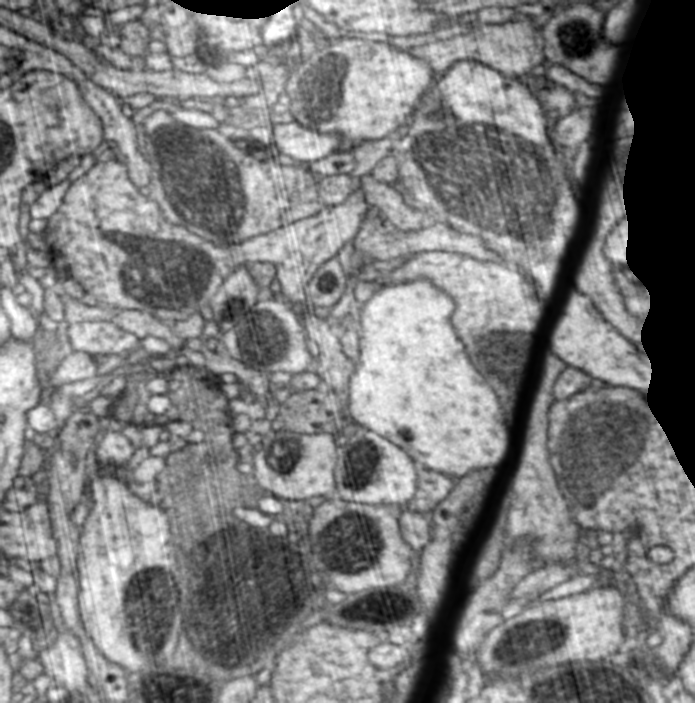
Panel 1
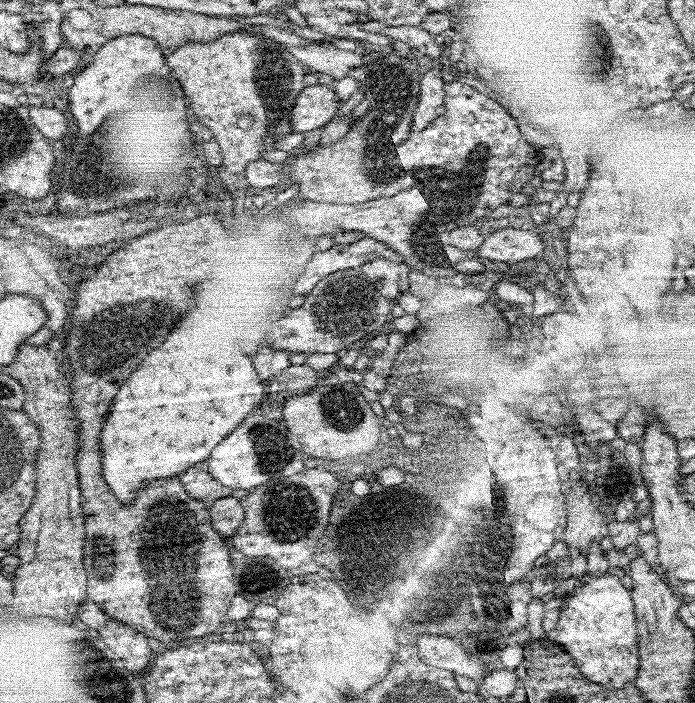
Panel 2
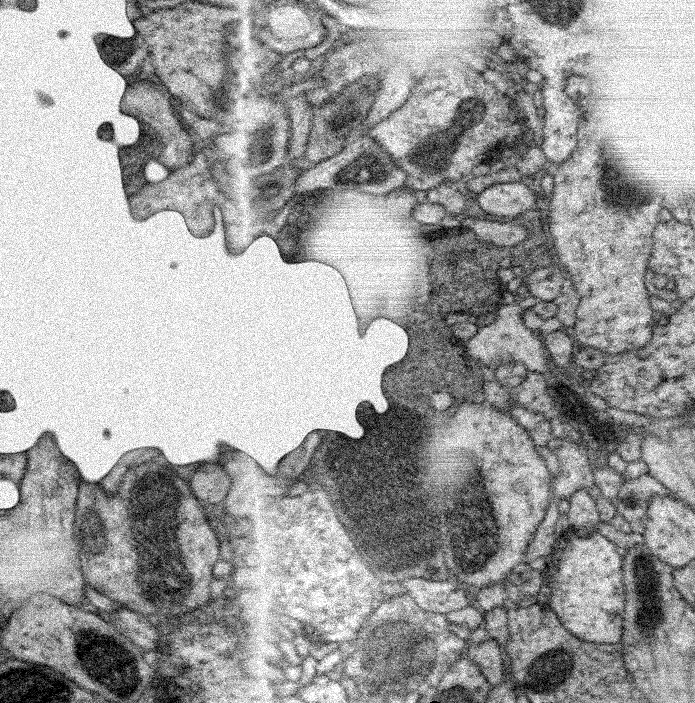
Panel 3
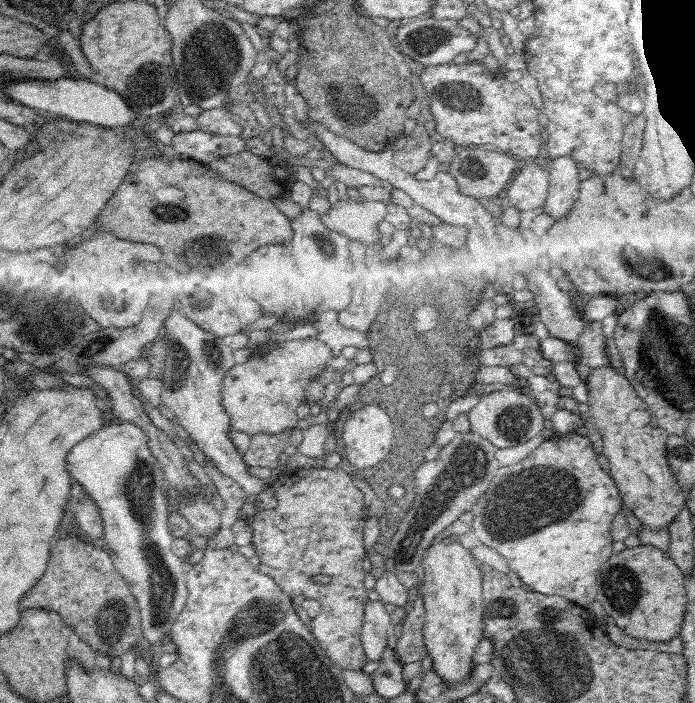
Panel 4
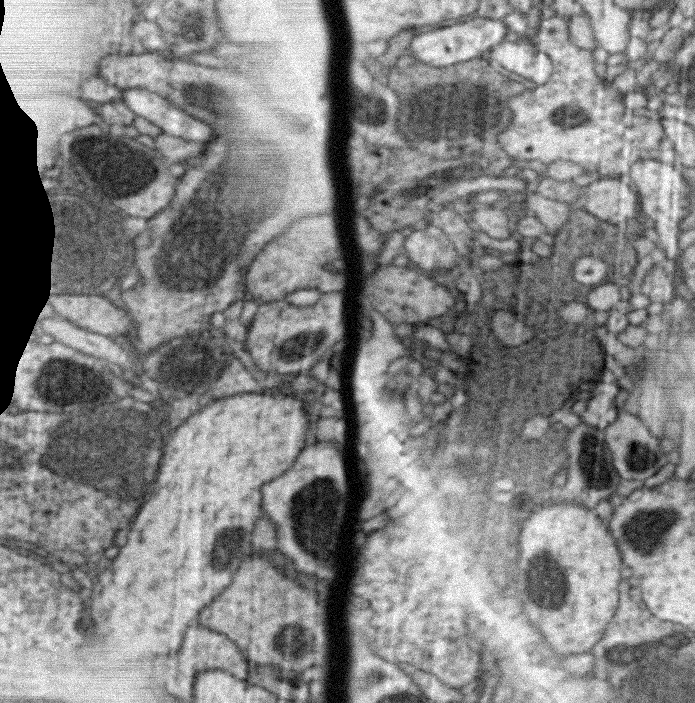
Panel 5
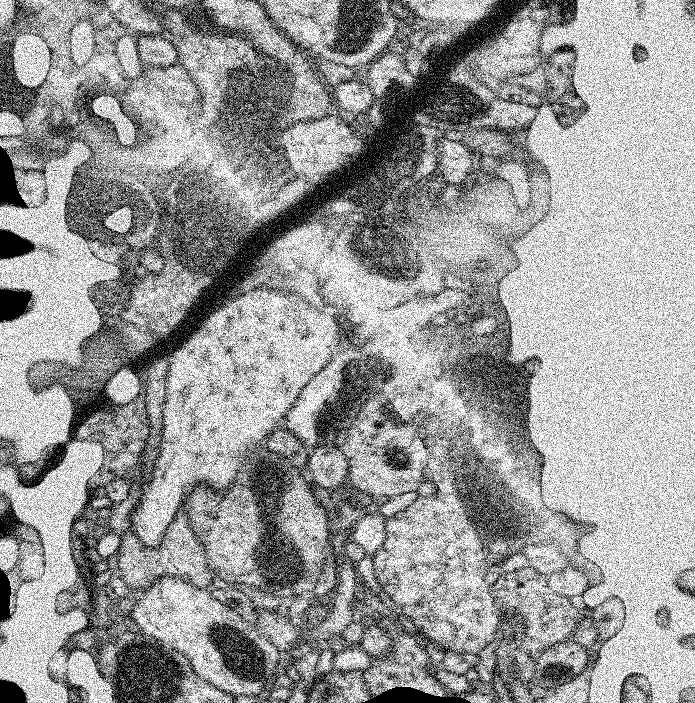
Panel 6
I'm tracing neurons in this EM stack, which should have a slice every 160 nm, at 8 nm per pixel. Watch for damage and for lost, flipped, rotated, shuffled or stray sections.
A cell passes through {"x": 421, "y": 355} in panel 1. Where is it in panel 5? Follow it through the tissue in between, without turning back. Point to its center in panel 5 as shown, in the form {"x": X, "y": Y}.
{"x": 196, "y": 528}

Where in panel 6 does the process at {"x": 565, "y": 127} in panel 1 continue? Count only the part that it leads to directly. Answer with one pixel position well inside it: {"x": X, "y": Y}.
{"x": 175, "y": 81}

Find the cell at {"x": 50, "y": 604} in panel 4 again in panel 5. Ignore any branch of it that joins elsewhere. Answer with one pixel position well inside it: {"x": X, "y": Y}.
{"x": 277, "y": 620}

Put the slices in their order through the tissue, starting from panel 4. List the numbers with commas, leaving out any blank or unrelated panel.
4, 5, 6, 3, 2, 1

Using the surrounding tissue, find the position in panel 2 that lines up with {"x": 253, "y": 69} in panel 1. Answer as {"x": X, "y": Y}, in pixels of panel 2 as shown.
{"x": 328, "y": 37}

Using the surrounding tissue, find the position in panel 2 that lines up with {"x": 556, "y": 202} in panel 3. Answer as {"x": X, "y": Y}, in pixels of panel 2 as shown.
{"x": 573, "y": 250}

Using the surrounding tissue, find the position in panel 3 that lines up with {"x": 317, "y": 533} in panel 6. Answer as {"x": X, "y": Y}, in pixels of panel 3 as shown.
{"x": 200, "y": 561}

